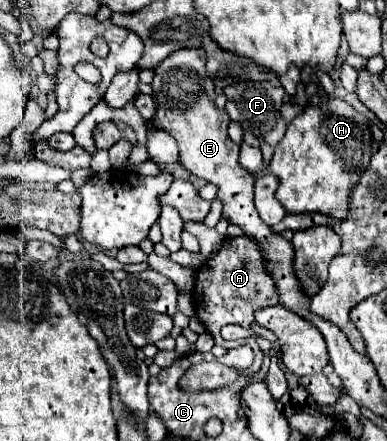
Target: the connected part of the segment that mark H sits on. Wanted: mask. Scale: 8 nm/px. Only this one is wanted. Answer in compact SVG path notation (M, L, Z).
M327 98L321 104L309 104L303 108L299 116L291 120L287 126L287 132L279 146L275 148L271 168L269 172L277 176L279 186L275 192L275 198L283 204L283 208L289 214L305 214L305 212L317 212L325 214L337 220L345 220L349 216L349 200L353 186L359 184L359 178L363 170L367 170L371 160L371 130L367 120L355 112L345 100L341 98Z

